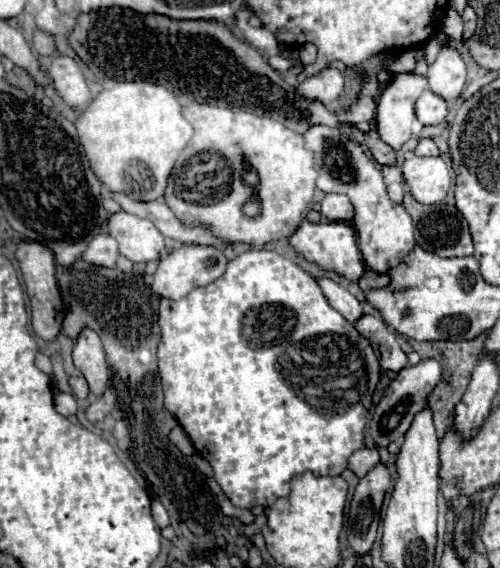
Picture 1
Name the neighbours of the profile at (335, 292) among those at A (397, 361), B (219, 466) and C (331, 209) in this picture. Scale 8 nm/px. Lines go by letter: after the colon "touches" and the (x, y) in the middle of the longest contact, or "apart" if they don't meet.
A: touches (360, 316)
B: touches (329, 303)
C: apart

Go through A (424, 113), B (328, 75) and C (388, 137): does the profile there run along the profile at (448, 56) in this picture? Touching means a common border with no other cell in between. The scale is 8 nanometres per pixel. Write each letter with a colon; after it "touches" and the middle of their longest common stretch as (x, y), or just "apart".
A: touches (437, 95)
B: apart
C: touches (427, 82)

